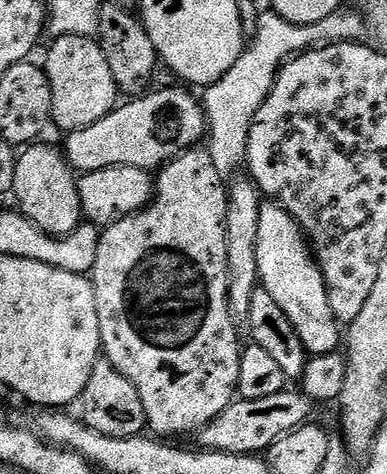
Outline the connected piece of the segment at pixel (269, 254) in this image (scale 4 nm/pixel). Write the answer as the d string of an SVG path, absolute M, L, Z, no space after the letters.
M270 201L260 202L261 217L257 231L257 269L259 283L281 305L285 317L297 329L297 337L311 355L333 355L341 347L341 324L329 309L329 293L323 274L299 223L284 207Z

